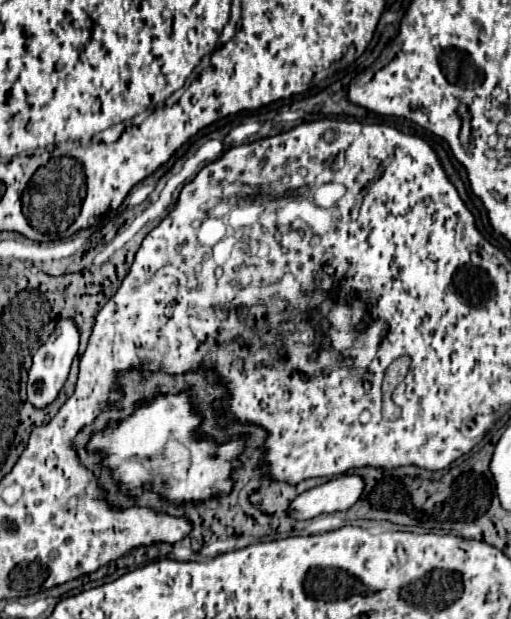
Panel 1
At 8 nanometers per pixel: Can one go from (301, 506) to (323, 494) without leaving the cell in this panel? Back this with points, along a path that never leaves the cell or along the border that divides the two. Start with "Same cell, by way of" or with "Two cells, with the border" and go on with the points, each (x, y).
Same cell, by way of (311, 499)

